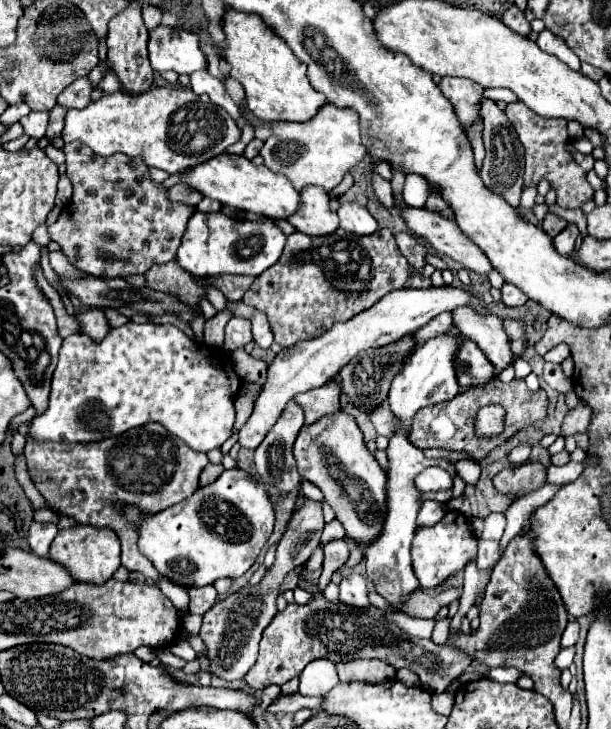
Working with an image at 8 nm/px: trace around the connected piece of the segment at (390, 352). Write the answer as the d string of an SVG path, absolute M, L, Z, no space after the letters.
M406 334L394 344L364 350L356 358L352 358L352 362L340 370L342 394L346 396L346 402L350 402L354 408L358 408L364 414L370 414L372 410L376 410L376 406L380 406L388 398L392 378L396 378L396 374L400 374L408 356L414 350L416 350L416 338L414 338L414 334Z

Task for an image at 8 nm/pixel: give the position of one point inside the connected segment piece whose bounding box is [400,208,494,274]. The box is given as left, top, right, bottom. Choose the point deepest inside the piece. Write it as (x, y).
(443, 235)

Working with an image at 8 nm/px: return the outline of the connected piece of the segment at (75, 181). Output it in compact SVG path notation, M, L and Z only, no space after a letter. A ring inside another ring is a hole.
M70 142L64 148L66 154L66 174L72 180L74 194L70 202L62 208L58 220L48 226L48 234L60 244L62 252L78 270L98 276L98 278L118 278L128 274L144 274L154 264L164 264L174 260L180 246L180 238L186 230L190 216L196 206L168 200L166 188L150 178L150 168L140 162L140 158L128 158L126 154L112 154L108 158L94 154L88 146L80 142Z

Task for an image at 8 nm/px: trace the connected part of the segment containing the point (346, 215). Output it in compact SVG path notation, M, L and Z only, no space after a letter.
M344 202L344 204L340 204L338 216L340 216L340 226L344 230L348 230L350 234L368 236L368 234L372 234L372 232L378 230L376 220L358 202Z

